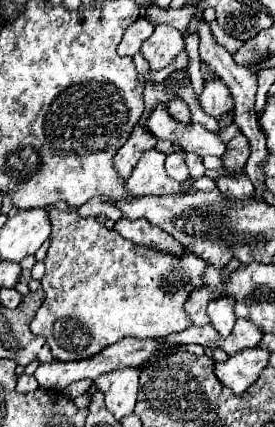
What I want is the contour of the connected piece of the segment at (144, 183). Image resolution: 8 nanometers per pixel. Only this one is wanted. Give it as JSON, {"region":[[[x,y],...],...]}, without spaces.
{"region":[[[156,148],[144,152],[136,164],[132,176],[124,184],[128,194],[161,196],[182,192],[184,188],[180,188],[180,184],[176,180],[168,178],[164,167],[165,159],[164,152],[158,152]]]}

